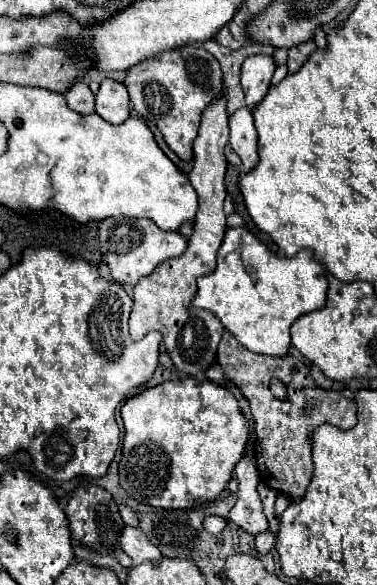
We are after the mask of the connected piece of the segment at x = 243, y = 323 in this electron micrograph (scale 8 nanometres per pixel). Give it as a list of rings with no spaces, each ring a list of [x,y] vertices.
[[[237,226],[225,232],[225,240],[217,252],[215,272],[201,276],[197,286],[195,308],[213,312],[245,348],[281,358],[287,356],[291,348],[291,324],[299,316],[319,310],[325,304],[329,284],[325,266],[313,260],[313,250],[301,250],[295,258],[277,258],[259,238]]]

